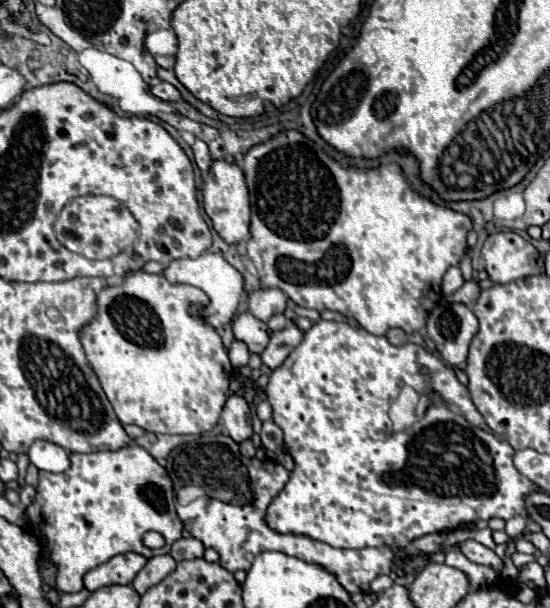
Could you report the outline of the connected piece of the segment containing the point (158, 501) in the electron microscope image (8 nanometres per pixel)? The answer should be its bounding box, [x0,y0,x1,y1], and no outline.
[26,444,182,592]

